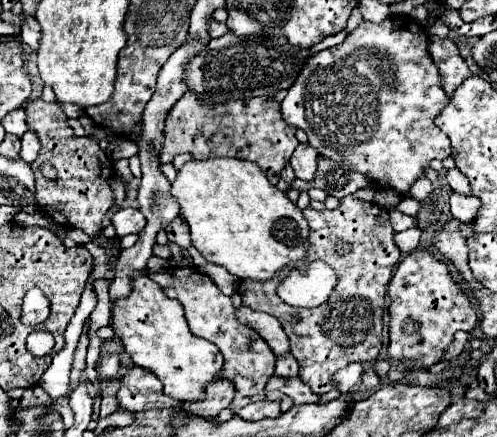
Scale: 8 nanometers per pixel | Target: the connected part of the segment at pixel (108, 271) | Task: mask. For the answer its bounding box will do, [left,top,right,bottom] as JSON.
[86,236,120,290]

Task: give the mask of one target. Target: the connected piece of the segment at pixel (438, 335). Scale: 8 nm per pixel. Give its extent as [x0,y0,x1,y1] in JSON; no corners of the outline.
[388,250,478,368]

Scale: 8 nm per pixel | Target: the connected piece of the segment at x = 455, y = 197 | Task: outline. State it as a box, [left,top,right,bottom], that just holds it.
[450,192,480,222]

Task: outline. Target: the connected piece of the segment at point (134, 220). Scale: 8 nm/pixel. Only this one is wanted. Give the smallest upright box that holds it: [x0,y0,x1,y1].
[112,208,146,238]

